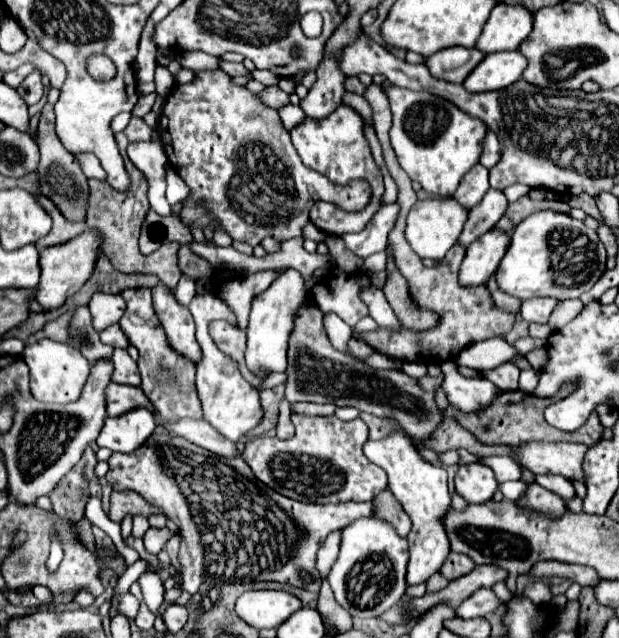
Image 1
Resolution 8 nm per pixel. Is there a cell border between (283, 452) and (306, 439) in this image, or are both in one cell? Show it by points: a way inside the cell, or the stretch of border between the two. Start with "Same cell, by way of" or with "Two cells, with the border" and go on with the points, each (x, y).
Same cell, by way of (294, 447)

